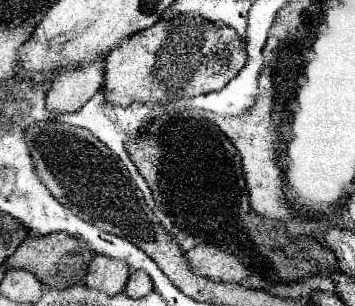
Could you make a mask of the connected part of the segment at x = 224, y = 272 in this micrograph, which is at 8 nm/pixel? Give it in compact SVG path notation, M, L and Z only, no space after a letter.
M198 244L186 252L186 258L190 260L194 272L212 280L240 282L250 276L246 266L236 256L226 254L220 246L214 244Z

